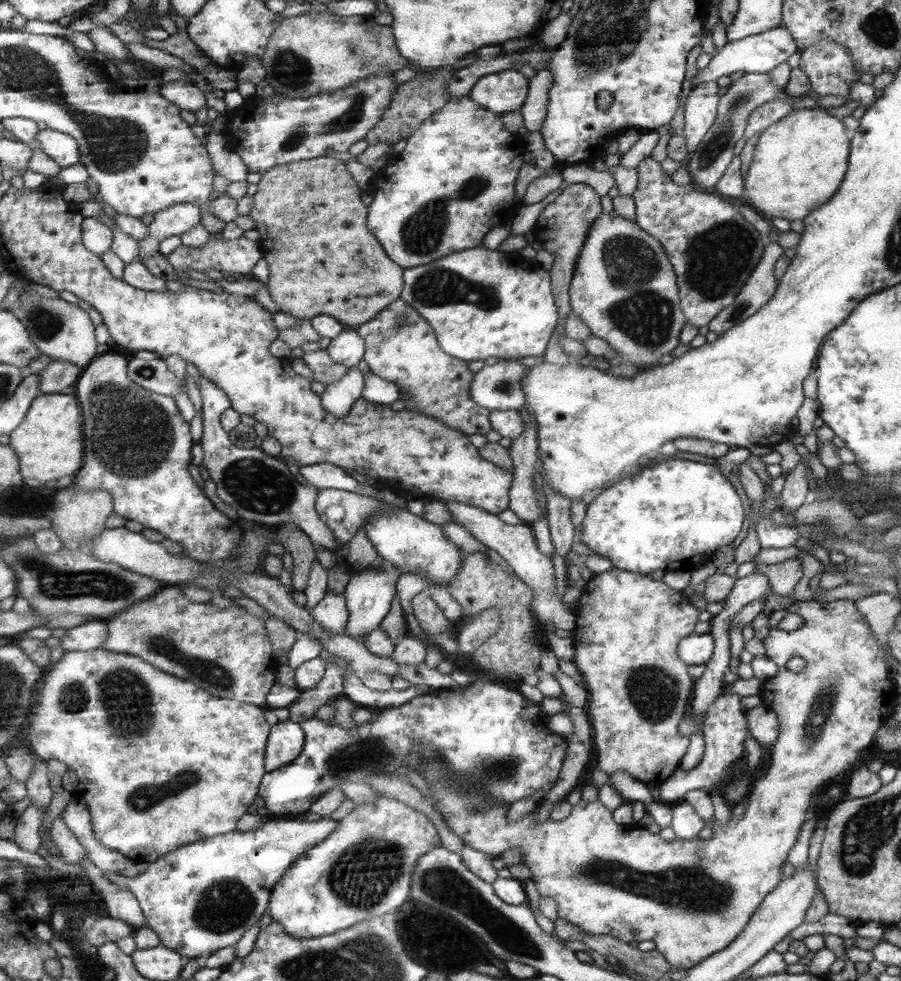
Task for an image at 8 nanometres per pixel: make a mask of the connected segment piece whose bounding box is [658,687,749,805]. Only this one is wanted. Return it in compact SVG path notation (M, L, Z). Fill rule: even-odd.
M724 687L721 695L717 697L717 700L711 704L706 712L706 717L702 725L704 750L699 764L695 768L691 768L689 772L677 770L667 776L665 780L662 780L658 784L658 800L660 802L674 805L683 800L683 794L685 792L697 789L710 791L713 784L717 786L717 791L722 794L727 784L736 778L733 777L733 772L729 772L727 769L734 765L735 760L741 758L741 753L743 752L741 738L747 736L747 729L749 729L746 716L743 716L743 712L741 712L739 700L741 700L739 697L733 695L733 693L729 693L729 690Z

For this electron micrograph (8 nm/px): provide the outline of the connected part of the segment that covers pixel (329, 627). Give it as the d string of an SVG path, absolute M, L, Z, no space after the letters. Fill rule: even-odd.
M326 588L324 597L315 605L315 608L311 609L309 614L323 628L325 634L343 634L345 632L345 626L347 626L349 616L342 594L333 594Z

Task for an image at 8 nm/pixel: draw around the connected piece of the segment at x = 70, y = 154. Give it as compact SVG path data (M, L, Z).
M47 126L37 134L41 150L63 168L74 166L82 160L82 153L75 137Z

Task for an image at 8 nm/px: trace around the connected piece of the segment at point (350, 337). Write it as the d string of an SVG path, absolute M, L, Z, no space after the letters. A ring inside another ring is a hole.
M345 327L335 338L330 338L324 349L335 364L342 364L347 368L355 367L365 354L365 341L354 328Z

